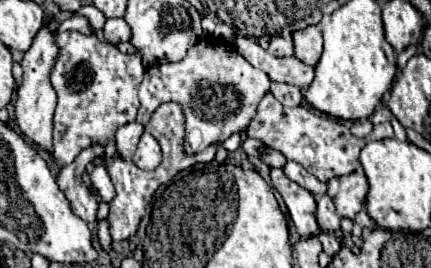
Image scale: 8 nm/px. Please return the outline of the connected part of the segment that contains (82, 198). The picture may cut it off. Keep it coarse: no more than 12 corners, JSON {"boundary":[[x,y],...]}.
{"boundary":[[95,143],[63,167],[57,185],[71,211],[97,227],[97,201],[83,183],[87,163],[105,153]]}

